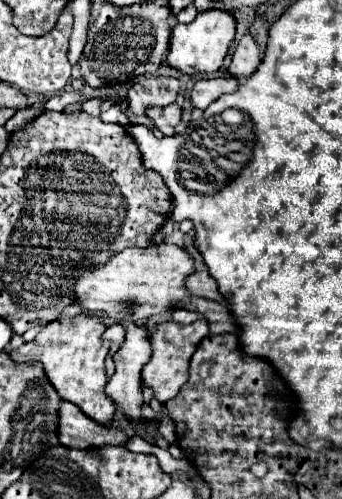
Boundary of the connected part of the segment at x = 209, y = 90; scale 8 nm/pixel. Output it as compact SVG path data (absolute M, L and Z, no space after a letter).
M222 75L222 77L214 77L214 79L202 79L194 85L194 89L190 93L190 101L196 109L206 109L220 95L234 93L234 89L238 89L238 79L234 79L230 75Z

